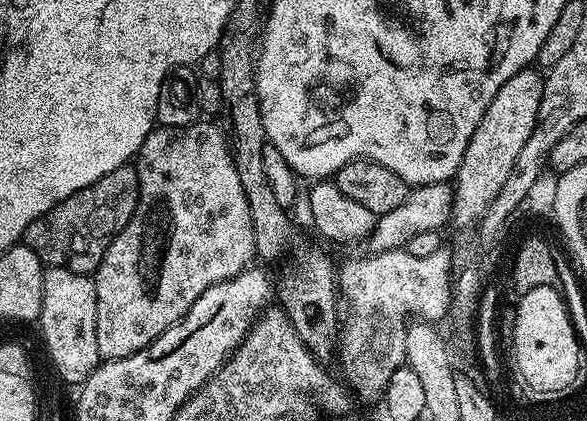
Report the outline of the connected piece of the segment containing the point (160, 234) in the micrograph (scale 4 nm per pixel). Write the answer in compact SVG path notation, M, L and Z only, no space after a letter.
M178 75L167 76L160 86L156 120L161 126L155 126L144 138L136 157L136 210L92 274L96 286L96 346L102 360L128 358L128 354L144 350L164 330L180 322L204 290L240 274L256 260L252 214L248 214L248 198L244 198L240 174L236 174L230 157L226 133L214 122L190 124L200 116L195 81Z

